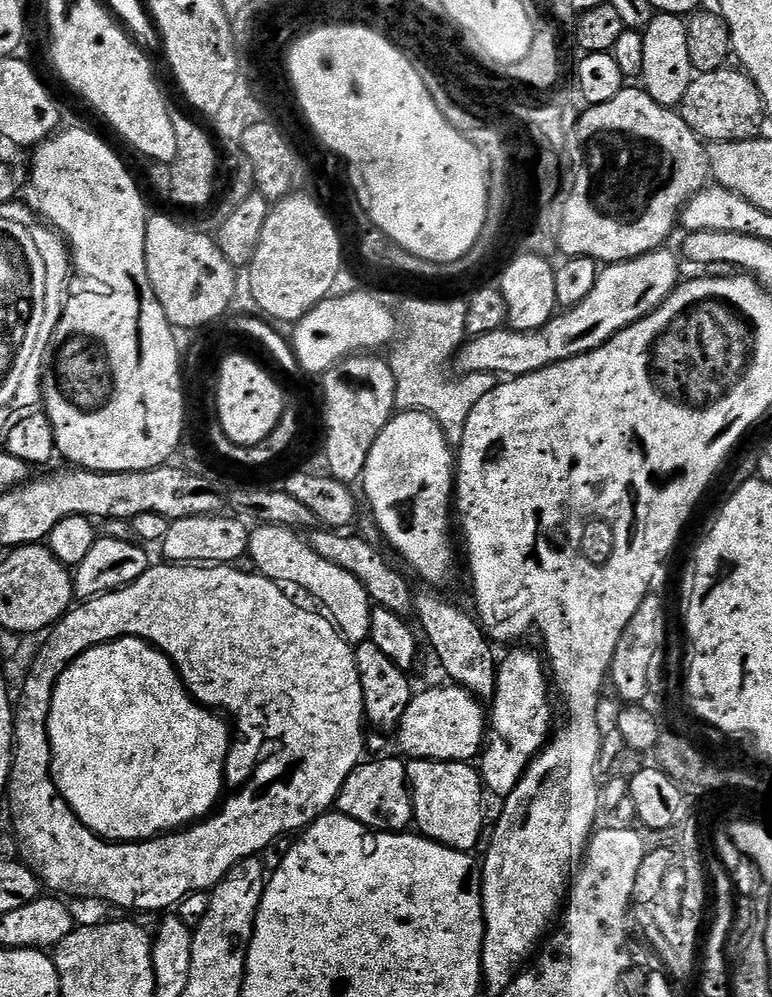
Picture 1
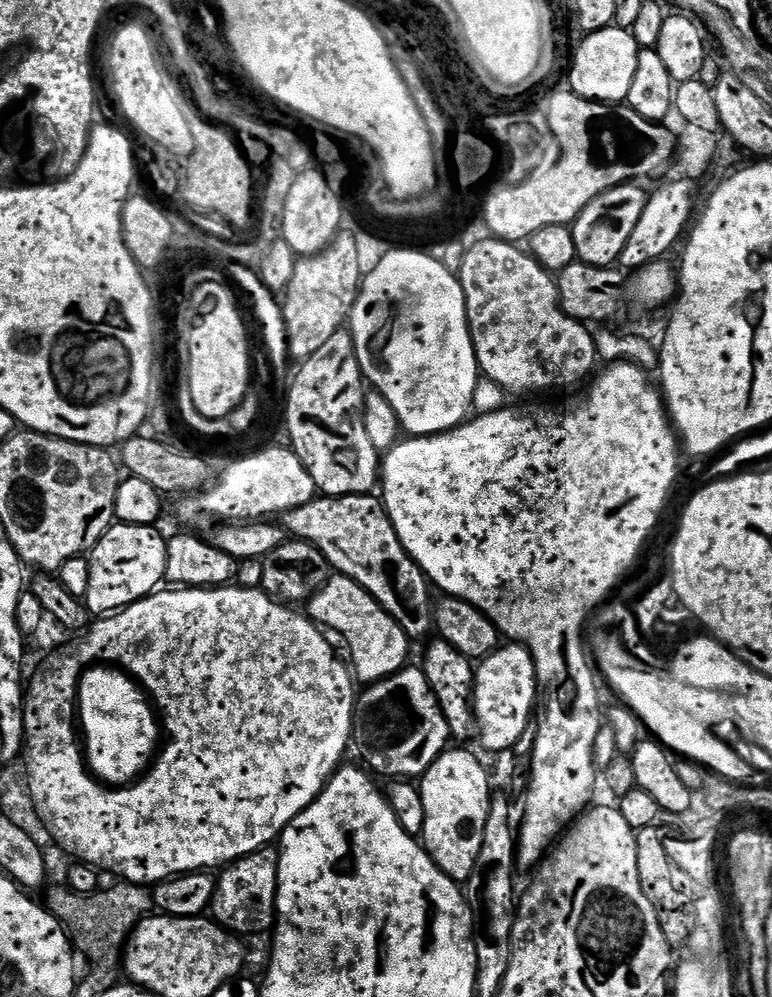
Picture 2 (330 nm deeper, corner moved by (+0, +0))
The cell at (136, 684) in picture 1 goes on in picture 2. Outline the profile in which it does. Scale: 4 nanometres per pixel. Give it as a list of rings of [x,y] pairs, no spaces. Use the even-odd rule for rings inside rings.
[[[97,664],[87,668],[80,680],[78,697],[78,728],[82,733],[82,747],[88,762],[88,771],[101,784],[124,784],[124,780],[132,780],[132,776],[140,776],[144,768],[152,768],[152,764],[160,765],[160,760],[167,755],[172,744],[172,732],[168,730],[168,720],[156,712],[156,704],[142,700],[142,688],[136,678],[128,672],[122,674],[118,666]]]

